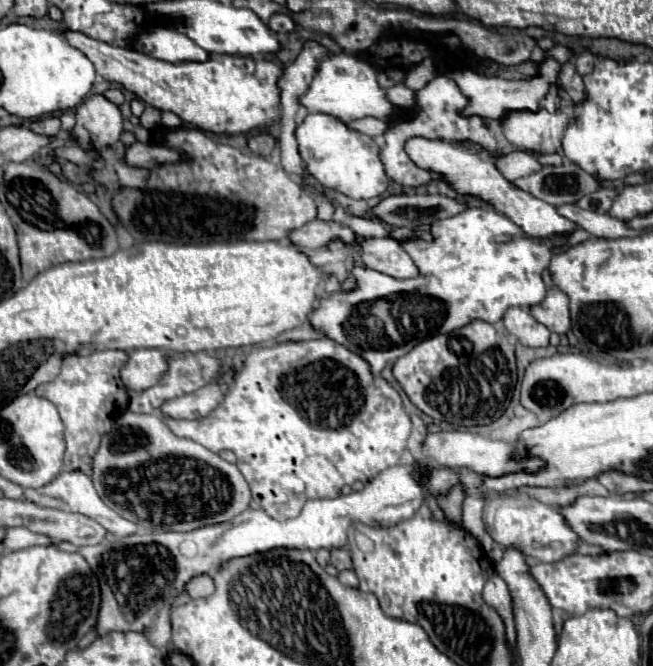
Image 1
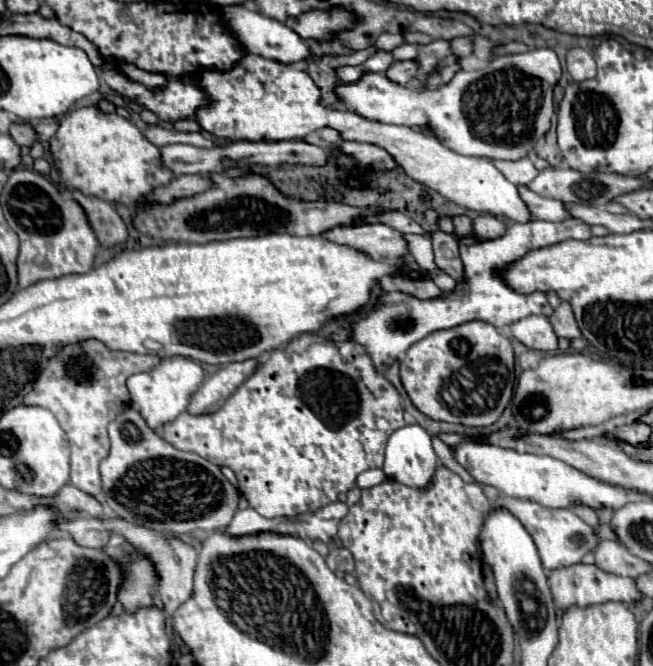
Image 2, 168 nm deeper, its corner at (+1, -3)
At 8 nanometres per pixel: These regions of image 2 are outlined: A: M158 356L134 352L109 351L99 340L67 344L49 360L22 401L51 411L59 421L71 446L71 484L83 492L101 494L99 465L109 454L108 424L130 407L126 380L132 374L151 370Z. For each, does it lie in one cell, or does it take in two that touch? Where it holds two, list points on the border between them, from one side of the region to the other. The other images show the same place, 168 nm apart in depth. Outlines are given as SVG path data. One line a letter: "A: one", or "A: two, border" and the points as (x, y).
A: one

